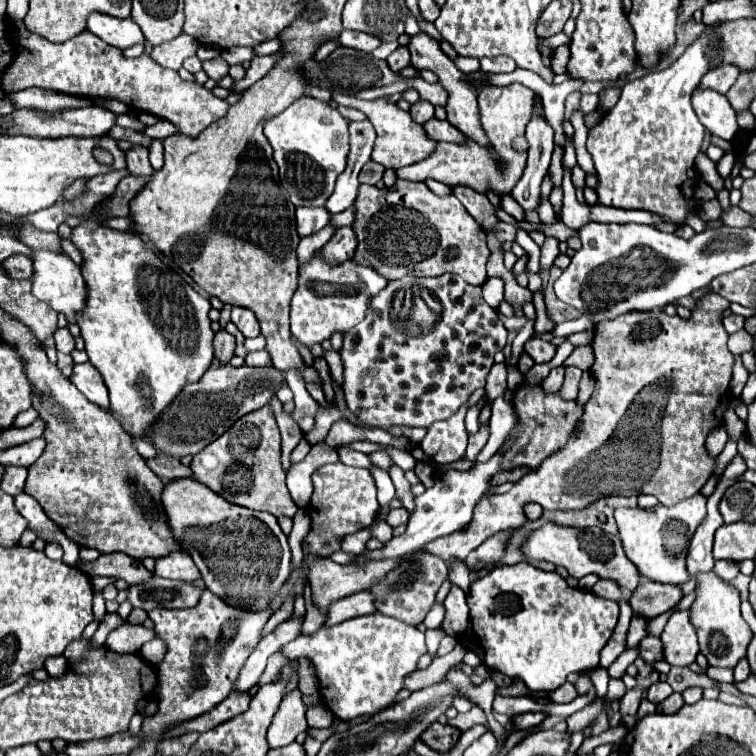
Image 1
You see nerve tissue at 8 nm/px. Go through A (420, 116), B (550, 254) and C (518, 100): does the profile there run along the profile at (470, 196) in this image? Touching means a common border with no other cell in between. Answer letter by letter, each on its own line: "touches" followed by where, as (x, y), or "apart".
A: apart
B: apart
C: touches (470, 187)

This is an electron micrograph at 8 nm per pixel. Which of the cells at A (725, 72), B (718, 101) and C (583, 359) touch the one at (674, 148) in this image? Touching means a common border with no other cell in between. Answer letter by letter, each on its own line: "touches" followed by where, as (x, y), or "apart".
A: touches (707, 74)
B: touches (694, 110)
C: apart

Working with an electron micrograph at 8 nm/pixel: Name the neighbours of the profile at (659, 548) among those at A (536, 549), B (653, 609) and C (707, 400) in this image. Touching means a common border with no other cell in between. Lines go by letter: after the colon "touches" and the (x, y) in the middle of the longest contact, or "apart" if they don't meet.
A: touches (628, 557)
B: touches (661, 582)
C: touches (678, 502)

